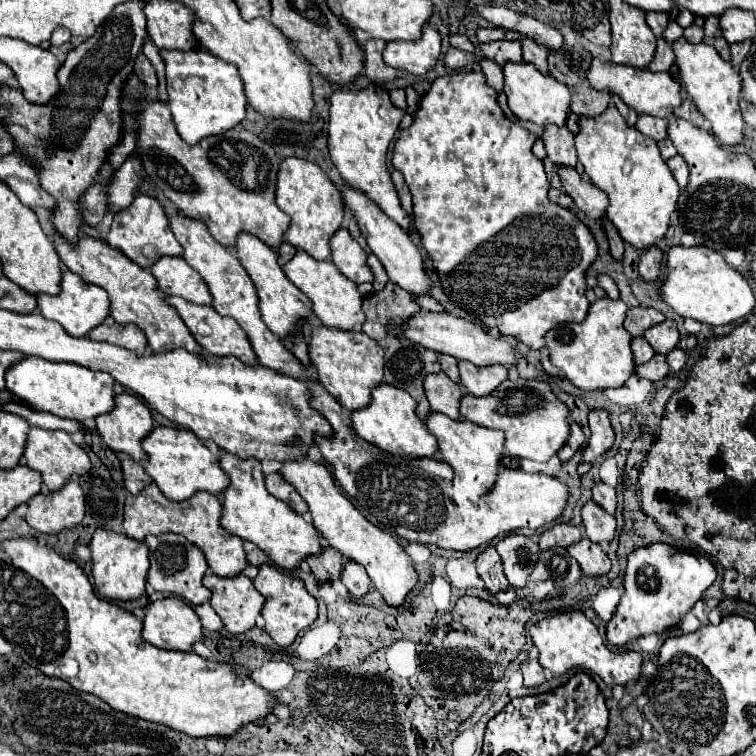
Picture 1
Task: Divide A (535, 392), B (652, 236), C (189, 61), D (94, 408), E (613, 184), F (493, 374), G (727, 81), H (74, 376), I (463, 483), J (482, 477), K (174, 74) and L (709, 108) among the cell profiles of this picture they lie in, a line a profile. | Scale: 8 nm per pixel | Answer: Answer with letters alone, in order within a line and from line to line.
A
B E
C K
D H
F
G L
I J

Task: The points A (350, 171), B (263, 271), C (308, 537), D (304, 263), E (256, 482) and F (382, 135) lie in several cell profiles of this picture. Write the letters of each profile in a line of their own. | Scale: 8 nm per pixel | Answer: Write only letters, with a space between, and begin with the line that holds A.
A F
B
C E
D

